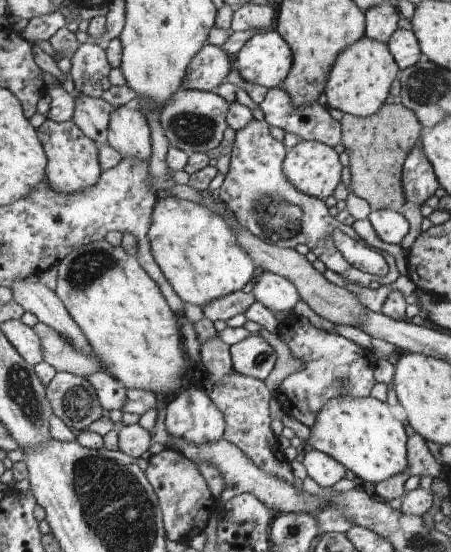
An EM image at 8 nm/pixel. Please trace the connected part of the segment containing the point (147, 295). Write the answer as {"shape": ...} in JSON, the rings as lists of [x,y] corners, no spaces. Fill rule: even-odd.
{"shape":[[[104,240],[74,249],[57,267],[59,271],[54,291],[88,339],[104,368],[108,370],[109,364],[110,374],[120,381],[126,390],[137,388],[151,390],[154,394],[176,395],[182,374],[188,368],[182,350],[178,320],[158,285],[142,268],[139,259],[121,246],[115,247]]]}

